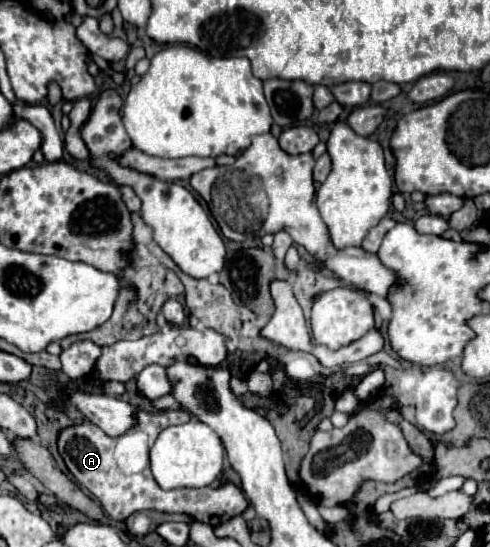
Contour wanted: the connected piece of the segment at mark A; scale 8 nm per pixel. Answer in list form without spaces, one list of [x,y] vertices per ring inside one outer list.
[[[82,422],[68,428],[62,428],[58,434],[58,452],[68,468],[68,472],[74,476],[76,484],[84,486],[92,496],[98,498],[102,508],[112,520],[126,520],[130,514],[138,510],[158,510],[168,514],[188,514],[198,522],[218,526],[238,514],[242,514],[248,508],[248,500],[244,492],[234,484],[222,484],[218,488],[178,488],[178,490],[162,490],[150,468],[144,468],[138,474],[124,476],[116,462],[114,462],[114,446],[118,438],[106,436],[96,424]]]

